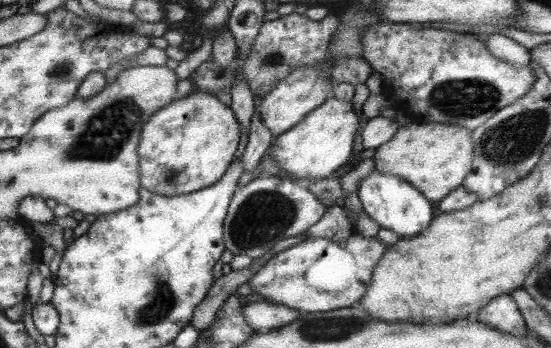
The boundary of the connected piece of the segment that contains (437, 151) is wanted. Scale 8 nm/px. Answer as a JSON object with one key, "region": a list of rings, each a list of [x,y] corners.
{"region":[[[409,121],[396,128],[394,136],[374,152],[374,171],[398,175],[417,188],[428,200],[440,201],[462,185],[472,170],[475,141],[464,127],[446,123]]]}

